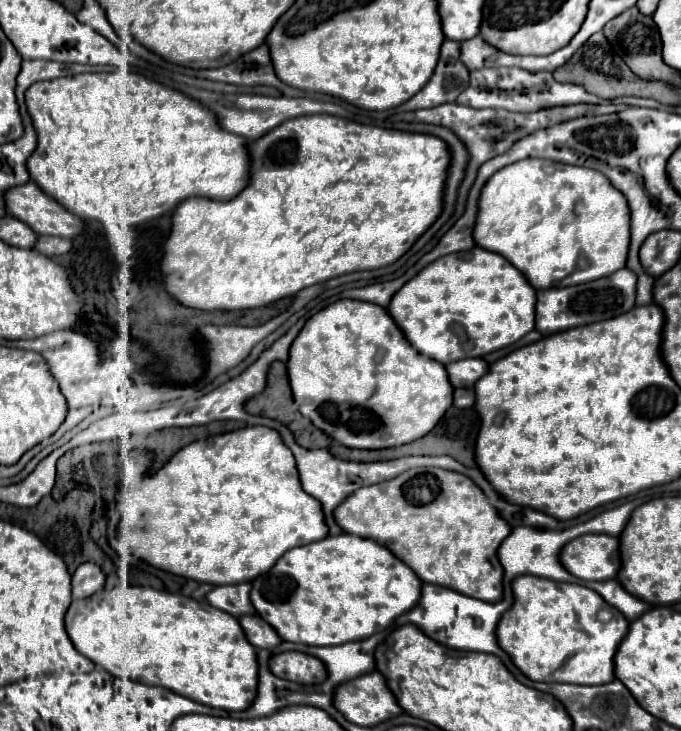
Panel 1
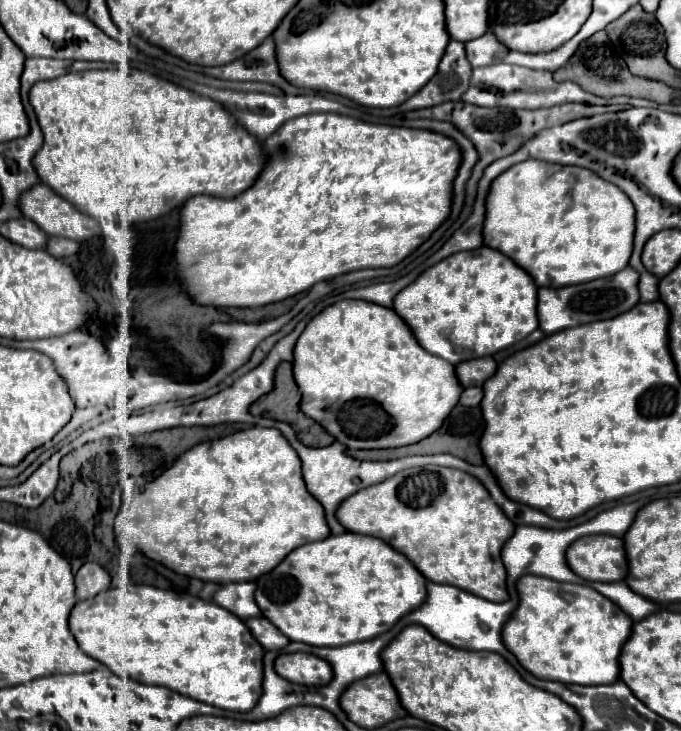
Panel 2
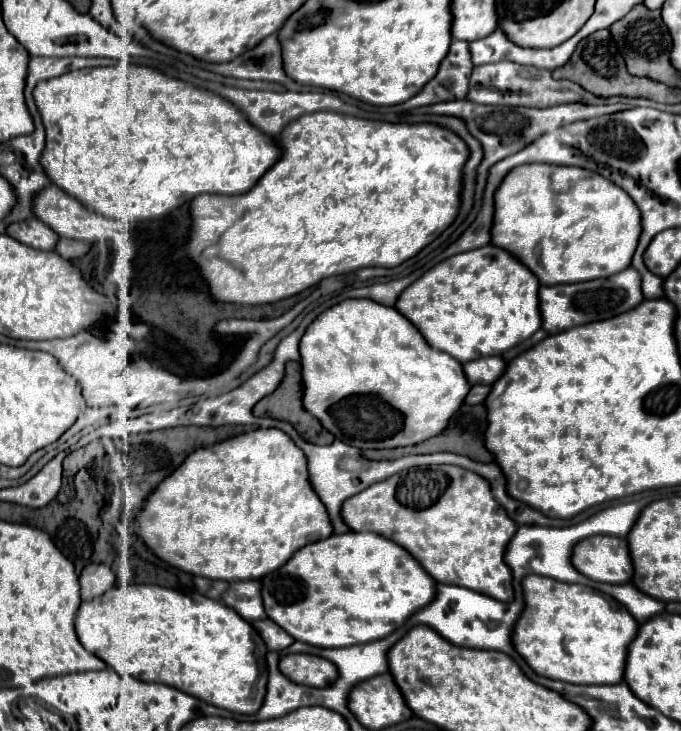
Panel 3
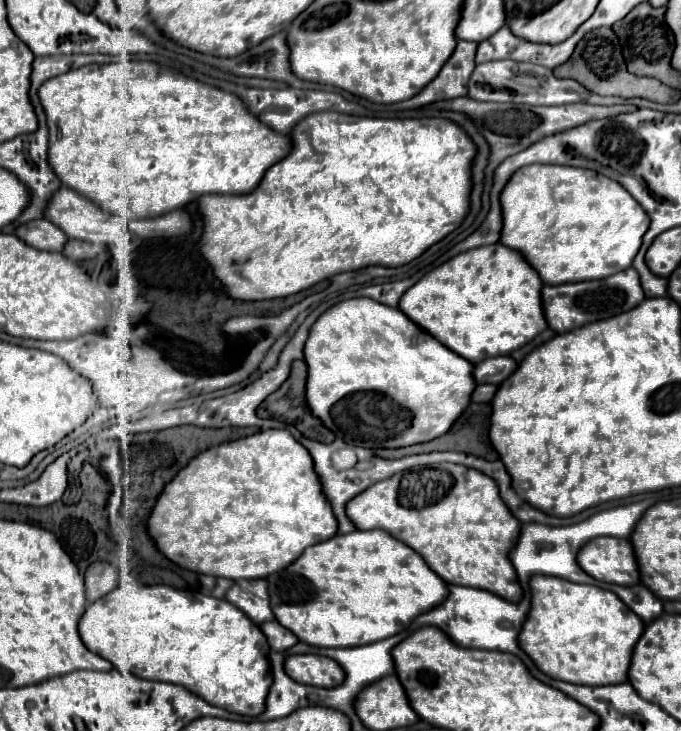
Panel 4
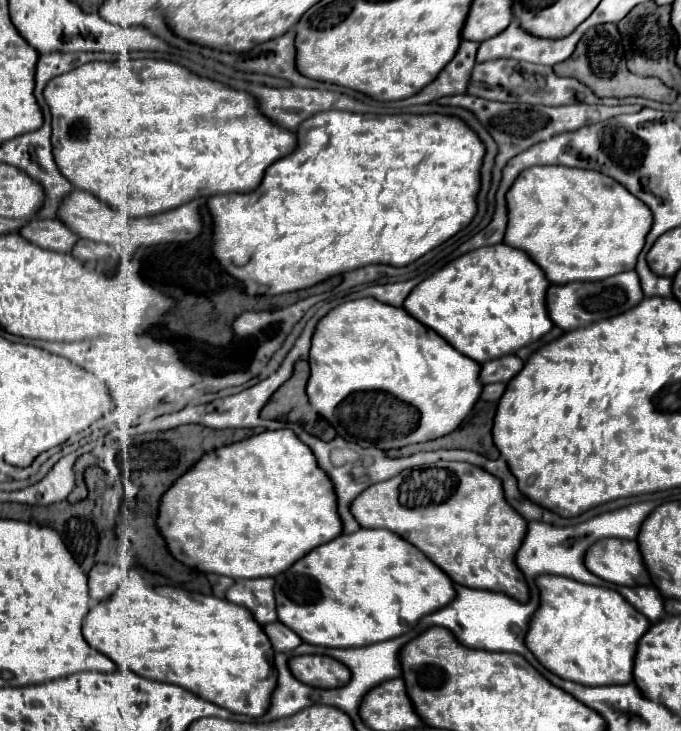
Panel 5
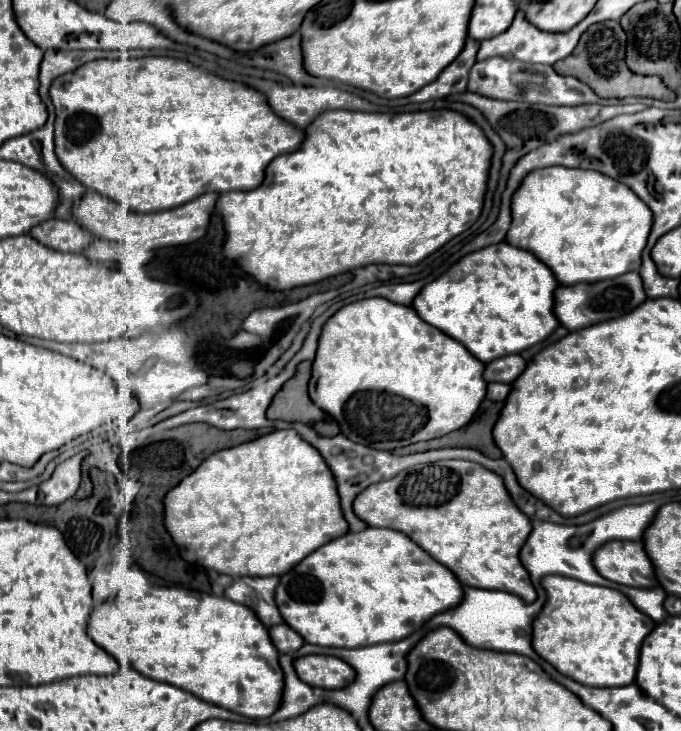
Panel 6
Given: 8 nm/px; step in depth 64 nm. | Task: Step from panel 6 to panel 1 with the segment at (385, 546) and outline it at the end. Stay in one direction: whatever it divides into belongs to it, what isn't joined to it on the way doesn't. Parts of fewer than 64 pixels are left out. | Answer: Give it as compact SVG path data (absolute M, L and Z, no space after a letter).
M352 534L326 536L318 542L306 546L296 546L290 552L284 552L276 564L262 576L252 580L250 600L282 640L308 644L308 646L334 646L334 644L314 644L314 642L346 642L346 640L364 640L376 632L386 630L394 618L414 608L420 600L422 582L410 568L398 560L390 550Z

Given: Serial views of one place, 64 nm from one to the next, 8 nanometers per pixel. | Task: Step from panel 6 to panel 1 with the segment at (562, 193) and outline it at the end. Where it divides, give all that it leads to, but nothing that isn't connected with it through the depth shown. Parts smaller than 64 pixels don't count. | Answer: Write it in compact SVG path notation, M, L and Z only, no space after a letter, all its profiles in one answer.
M528 158L498 170L484 184L474 242L506 256L536 290L584 284L626 266L628 202L598 170Z

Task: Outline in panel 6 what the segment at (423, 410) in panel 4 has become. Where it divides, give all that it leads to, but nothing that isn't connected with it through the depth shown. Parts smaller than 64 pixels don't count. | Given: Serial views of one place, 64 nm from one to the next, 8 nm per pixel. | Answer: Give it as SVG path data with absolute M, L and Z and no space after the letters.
M366 298L342 306L322 326L308 394L338 422L348 440L394 450L466 426L486 396L482 372L484 364L478 358L420 320L410 306Z

